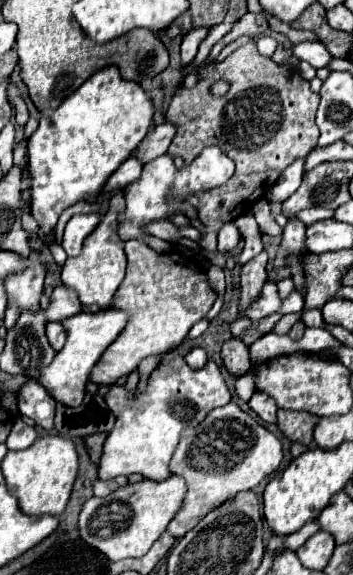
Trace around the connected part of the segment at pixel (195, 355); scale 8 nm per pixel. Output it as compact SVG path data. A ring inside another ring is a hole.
M194 348L194 350L190 350L190 352L186 354L186 362L188 362L190 368L198 370L198 368L204 368L204 366L206 366L208 356L206 356L206 352L204 352L202 348Z

